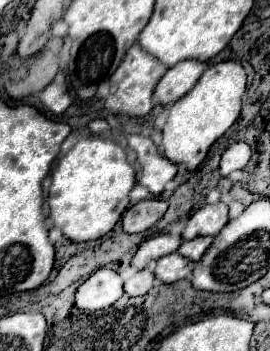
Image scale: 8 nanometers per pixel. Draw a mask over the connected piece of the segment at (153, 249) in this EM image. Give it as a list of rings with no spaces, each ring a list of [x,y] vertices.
[[[163,233],[163,235],[155,235],[147,241],[143,241],[133,257],[133,267],[137,269],[145,269],[149,267],[153,261],[157,261],[163,255],[169,255],[173,251],[179,249],[179,245],[183,243],[181,235],[171,235],[171,233]]]

